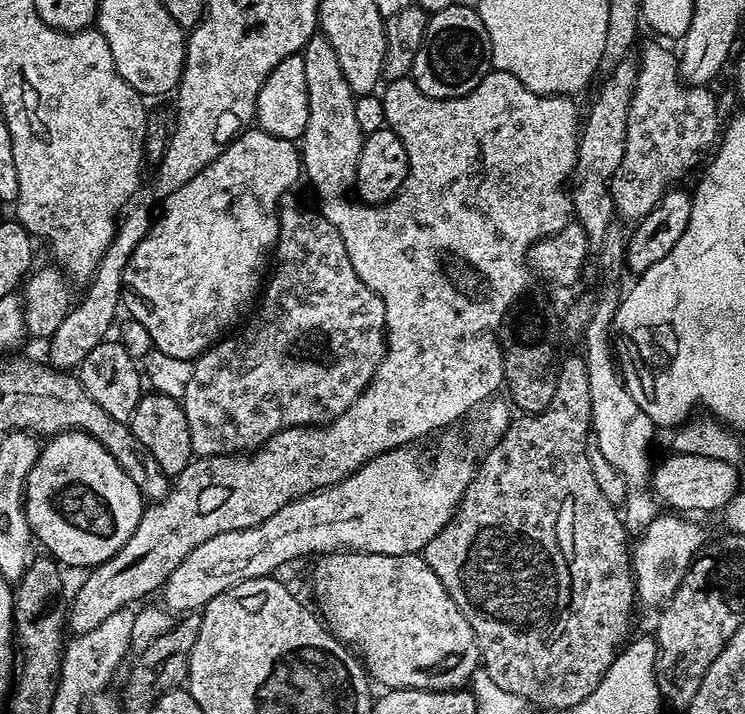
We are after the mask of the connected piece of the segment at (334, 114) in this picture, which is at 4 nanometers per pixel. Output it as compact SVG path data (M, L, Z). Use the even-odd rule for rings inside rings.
M323 34L311 36L306 42L302 53L302 67L306 74L306 98L308 99L308 113L306 114L306 130L298 144L298 151L302 161L302 172L308 176L308 184L312 187L312 192L316 195L315 207L342 234L342 242L346 246L346 254L350 254L350 266L354 266L354 274L382 298L382 306L386 310L386 351L374 378L364 389L364 393L357 398L337 420L332 420L323 426L313 426L310 428L287 428L278 434L274 434L262 447L255 449L251 454L237 454L235 456L202 456L193 458L171 481L168 492L164 499L159 502L152 502L145 507L142 518L130 534L126 546L114 554L104 564L91 569L88 576L80 584L80 589L76 592L76 597L70 600L70 607L67 609L67 627L73 628L73 633L89 632L110 614L118 610L135 605L135 600L140 600L143 596L148 596L151 592L159 593L164 584L174 574L174 570L194 550L194 546L202 546L206 538L214 538L214 534L222 534L230 530L246 530L266 522L270 514L278 514L282 506L286 506L295 500L301 500L303 496L309 496L311 492L319 492L321 488L328 488L332 484L342 482L356 472L363 464L370 462L376 456L381 456L383 452L396 452L403 444L408 444L411 440L420 440L423 436L428 436L431 432L436 432L439 428L444 428L447 424L452 424L455 420L460 420L468 411L479 409L489 398L495 397L496 392L501 391L504 384L504 349L498 339L498 333L505 323L504 315L512 308L512 303L523 294L528 288L528 250L542 236L552 236L560 232L573 219L572 197L569 192L570 177L572 171L576 169L576 147L580 141L580 130L582 127L582 112L576 109L576 100L566 96L539 96L537 92L530 91L514 74L499 70L489 70L486 78L470 90L470 94L450 98L452 104L432 104L432 124L424 120L424 128L420 128L420 192L404 192L408 200L404 204L395 204L389 200L386 204L365 204L354 195L356 186L356 167L360 157L360 145L362 143L362 133L358 126L358 118L354 118L354 106L356 105L356 93L350 90L350 82L346 82L346 74L342 74L342 66L338 66L338 54L334 54L334 46Z

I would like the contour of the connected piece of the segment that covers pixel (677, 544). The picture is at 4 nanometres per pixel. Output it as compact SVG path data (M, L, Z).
M668 514L672 516L659 515L656 520L651 522L644 532L640 533L635 541L632 553L632 575L636 582L636 594L639 603L657 604L663 606L668 603L668 599L674 594L674 590L678 590L678 586L682 582L684 572L691 566L692 561L696 559L698 553L705 547L704 532L695 524L695 519L681 518L676 514Z

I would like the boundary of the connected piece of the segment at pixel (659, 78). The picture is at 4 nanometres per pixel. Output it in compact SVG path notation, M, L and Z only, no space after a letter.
M660 44L645 46L644 57L638 60L636 89L628 111L626 150L611 186L616 216L621 221L639 222L646 218L660 199L675 189L679 185L676 183L699 162L700 155L717 143L722 120L720 124L712 90L708 86L689 86L681 80L678 56L673 49L671 52Z

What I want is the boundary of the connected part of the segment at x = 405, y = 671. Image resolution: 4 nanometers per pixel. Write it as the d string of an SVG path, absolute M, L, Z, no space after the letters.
M355 550L326 552L312 568L312 588L320 603L319 615L337 640L351 646L362 657L371 679L385 689L428 688L432 692L460 690L471 681L482 664L482 649L470 622L458 610L454 598L430 570L423 555L374 554Z

